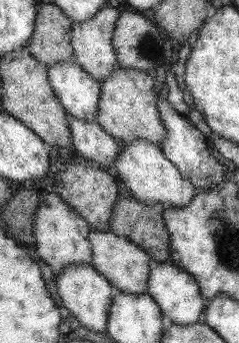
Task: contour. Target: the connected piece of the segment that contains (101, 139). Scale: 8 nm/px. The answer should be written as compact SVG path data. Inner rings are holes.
M67 116L71 143L79 155L96 161L100 167L114 165L121 144L107 134L95 121L87 122Z

